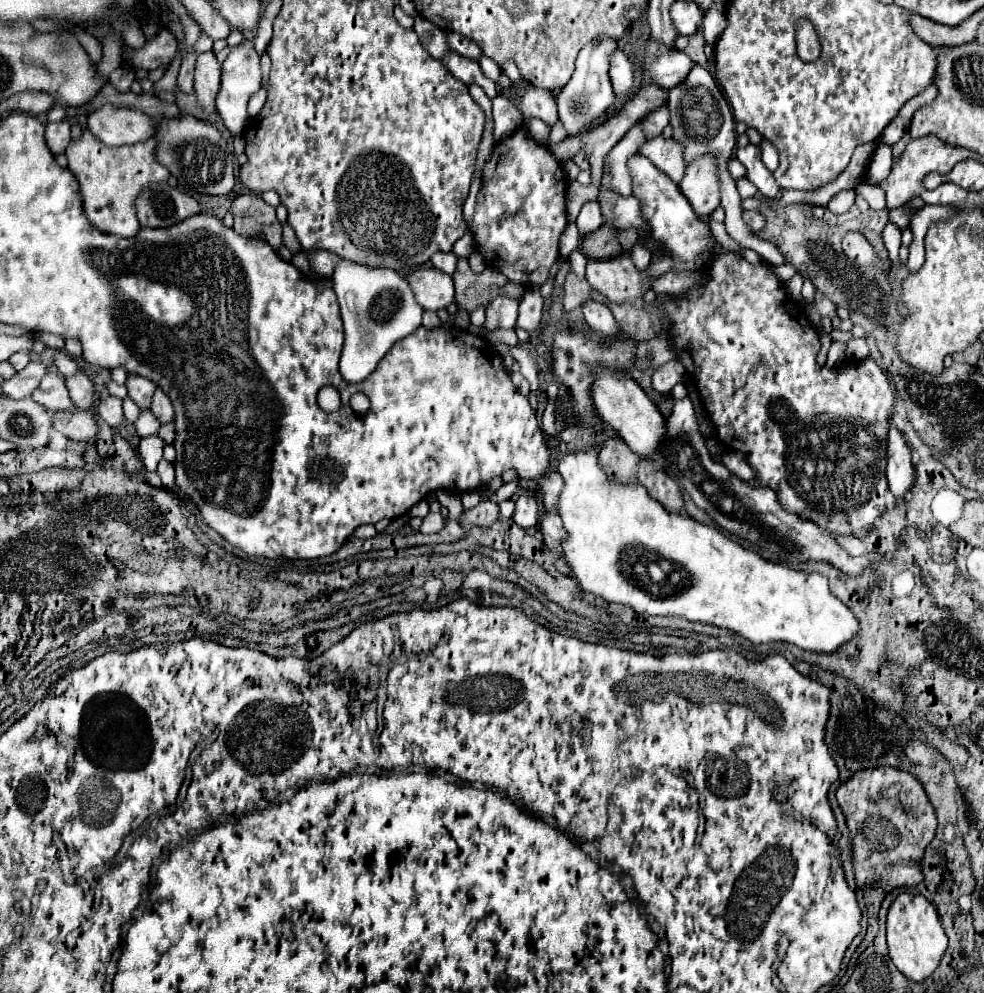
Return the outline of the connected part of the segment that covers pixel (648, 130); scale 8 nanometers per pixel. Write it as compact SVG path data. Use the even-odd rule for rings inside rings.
M661 105L661 107L655 109L655 111L649 111L649 113L643 117L643 121L641 121L647 139L653 139L653 137L661 135L661 131L663 131L663 127L665 127L667 123L669 123L669 109L667 109L667 105Z

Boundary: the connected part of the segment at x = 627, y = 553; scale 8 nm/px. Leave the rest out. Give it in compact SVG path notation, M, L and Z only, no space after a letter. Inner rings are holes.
M593 443L589 449L583 451L575 451L575 453L565 453L557 465L561 477L563 477L563 491L557 499L557 507L555 511L559 513L559 517L563 519L563 527L565 527L565 541L561 545L563 549L563 557L567 561L567 565L571 567L571 573L577 581L577 585L583 591L589 591L597 597L603 597L607 603L621 603L627 607L633 607L637 613L647 613L647 615L679 615L685 617L689 621L701 621L701 623L713 623L717 627L725 627L731 629L735 633L739 633L741 637L749 639L755 645L761 643L769 643L769 641L787 641L793 643L797 647L803 647L807 651L823 651L823 653L833 653L837 651L845 641L849 641L857 629L859 629L859 621L855 619L855 615L849 611L847 605L843 605L831 591L827 585L827 577L821 573L805 573L781 563L771 563L767 559L763 559L753 547L745 545L741 539L737 539L737 535L729 535L729 531L717 527L717 525L705 525L699 523L697 519L685 515L685 513L671 513L665 511L665 507L661 507L661 503L657 503L657 499L653 499L645 487L641 487L641 483L633 481L633 483L619 483L613 479L613 475L607 475L607 471L599 465L599 451L601 447L597 443Z

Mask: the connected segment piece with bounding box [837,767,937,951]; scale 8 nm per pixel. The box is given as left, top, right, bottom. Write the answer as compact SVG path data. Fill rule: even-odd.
M871 767L857 771L837 789L837 801L847 815L853 835L857 883L865 889L865 899L875 901L869 903L869 927L863 943L859 945L859 951L863 951L877 935L877 913L887 889L901 887L901 877L911 877L909 885L921 883L921 857L931 839L935 839L937 817L929 797L925 795L923 783L895 767Z

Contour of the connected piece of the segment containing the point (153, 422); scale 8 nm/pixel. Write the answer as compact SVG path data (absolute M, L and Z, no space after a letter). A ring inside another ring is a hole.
M149 409L145 411L139 411L139 417L135 421L135 431L139 437L151 437L159 431L161 423L157 423L157 419L153 417L153 413Z

